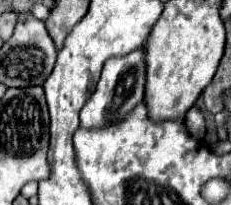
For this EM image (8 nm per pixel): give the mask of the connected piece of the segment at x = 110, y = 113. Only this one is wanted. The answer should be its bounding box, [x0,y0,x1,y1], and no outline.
[80,48,146,128]

